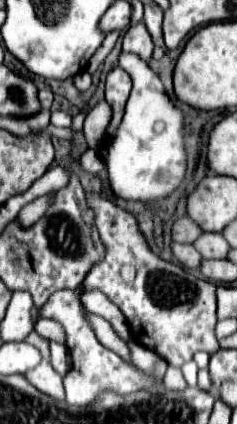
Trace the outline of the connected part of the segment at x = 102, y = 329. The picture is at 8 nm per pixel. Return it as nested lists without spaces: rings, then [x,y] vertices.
[[[87,313],[87,319],[91,321],[91,325],[93,325],[95,333],[97,333],[97,339],[99,339],[105,347],[111,349],[111,351],[115,351],[117,355],[123,355],[123,359],[129,361],[127,343],[117,337],[117,333],[111,329],[111,325],[109,325],[103,317],[97,317],[97,315],[93,315],[93,313]]]

